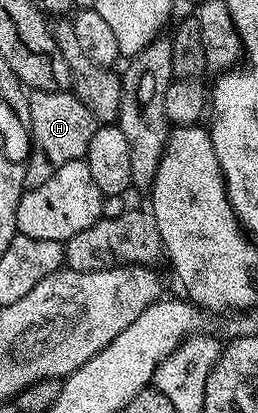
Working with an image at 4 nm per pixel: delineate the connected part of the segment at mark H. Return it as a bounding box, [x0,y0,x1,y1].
[25,91,97,188]

